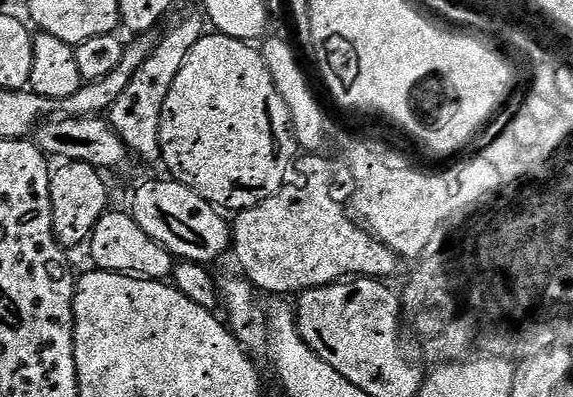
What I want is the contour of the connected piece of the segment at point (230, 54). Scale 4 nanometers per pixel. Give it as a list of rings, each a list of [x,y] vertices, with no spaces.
[[[220,33],[202,35],[199,45],[191,49],[183,69],[179,69],[179,77],[175,77],[171,93],[167,93],[159,125],[160,162],[165,163],[170,171],[166,172],[214,207],[229,213],[246,211],[275,197],[290,178],[291,168],[299,155],[287,105],[273,84],[264,54],[253,47],[256,46],[252,42],[232,39]]]

